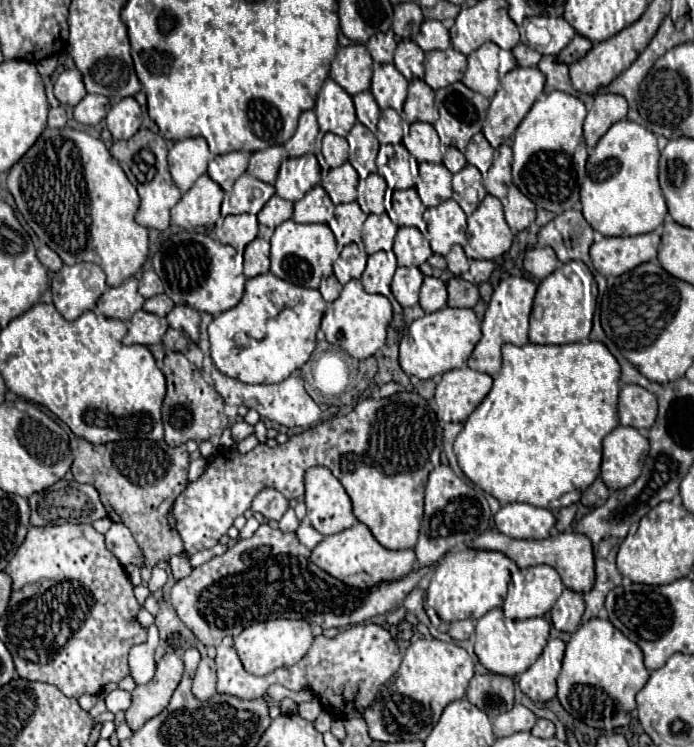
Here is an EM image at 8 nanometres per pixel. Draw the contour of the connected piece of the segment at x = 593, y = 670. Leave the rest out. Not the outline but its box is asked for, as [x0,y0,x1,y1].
[558,619,650,731]

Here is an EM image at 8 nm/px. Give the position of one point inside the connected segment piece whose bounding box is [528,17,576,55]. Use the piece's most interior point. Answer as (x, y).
(562, 32)

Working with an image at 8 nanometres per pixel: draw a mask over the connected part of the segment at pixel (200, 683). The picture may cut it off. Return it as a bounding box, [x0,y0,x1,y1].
[192,657,216,699]

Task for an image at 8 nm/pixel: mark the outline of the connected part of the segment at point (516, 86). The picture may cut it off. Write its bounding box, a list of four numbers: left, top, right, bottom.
[482,67,546,149]

